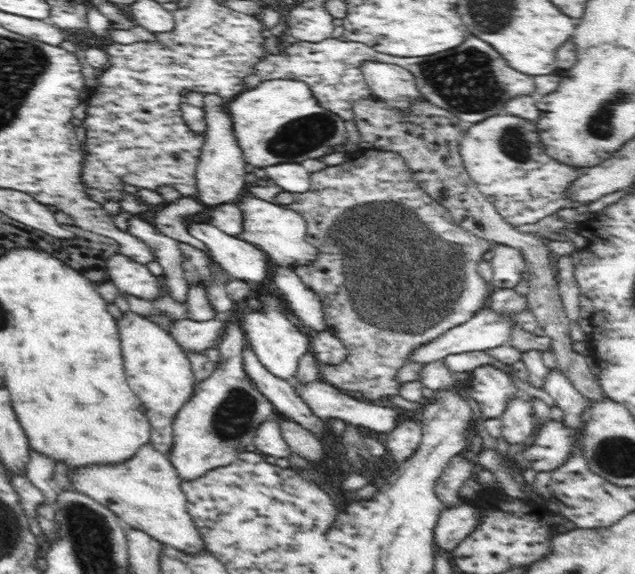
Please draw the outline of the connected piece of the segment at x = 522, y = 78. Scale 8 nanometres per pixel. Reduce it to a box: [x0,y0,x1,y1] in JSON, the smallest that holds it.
[243,36,605,402]

